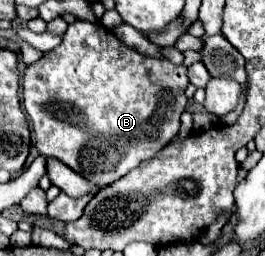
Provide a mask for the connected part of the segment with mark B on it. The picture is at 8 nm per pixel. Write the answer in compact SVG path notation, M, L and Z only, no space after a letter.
M75 21L67 27L59 47L47 51L39 61L25 69L25 111L33 123L35 147L45 157L61 159L75 173L83 175L95 185L87 195L71 199L67 195L57 195L47 213L63 223L81 217L81 211L91 201L91 197L127 175L131 169L139 167L143 161L153 159L171 139L177 137L181 127L181 113L185 111L187 97L185 89L189 85L187 67L173 65L171 61L147 57L133 47L123 47L123 43L99 23Z

